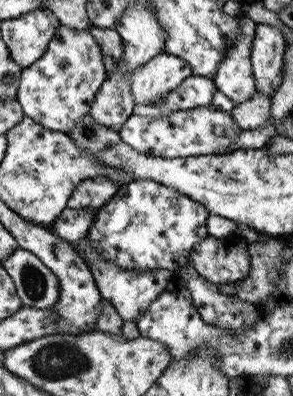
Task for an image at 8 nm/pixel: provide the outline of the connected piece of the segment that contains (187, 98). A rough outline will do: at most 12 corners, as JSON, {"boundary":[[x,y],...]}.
{"boundary":[[191,75],[160,103],[137,107],[142,116],[205,107],[216,85]]}

